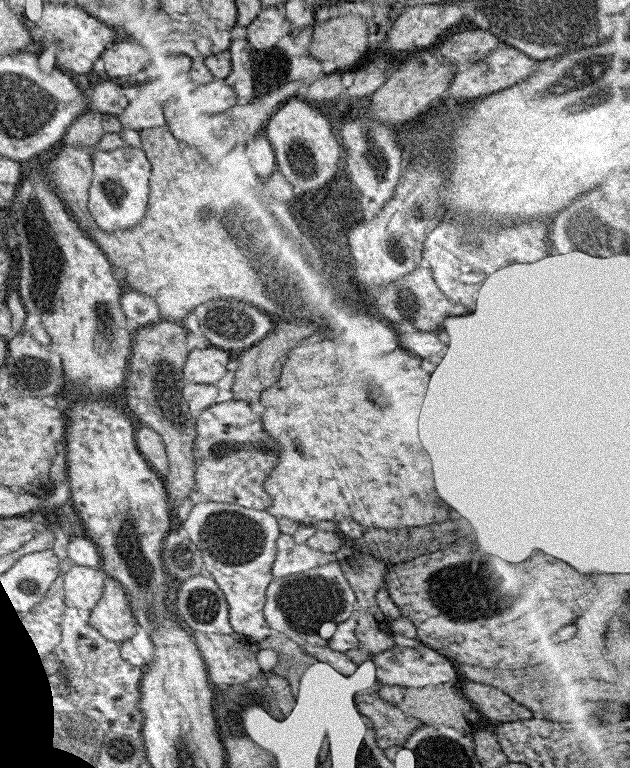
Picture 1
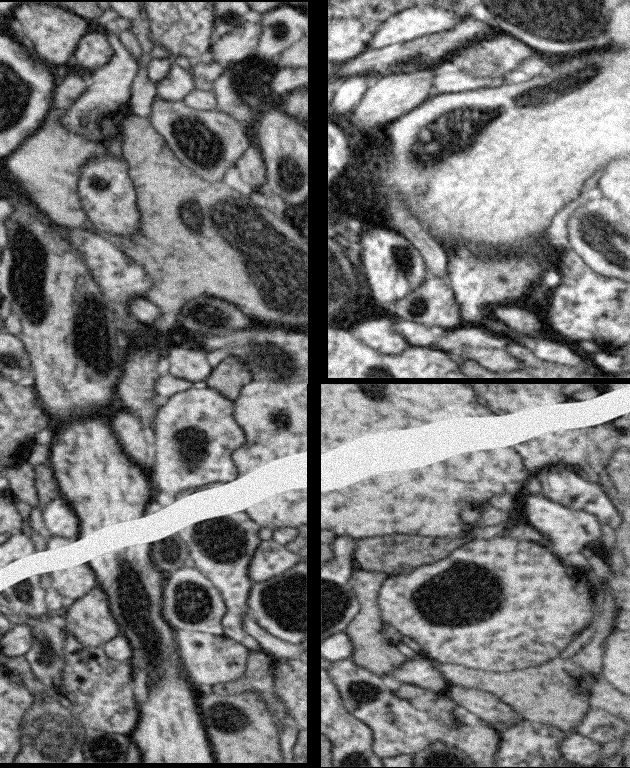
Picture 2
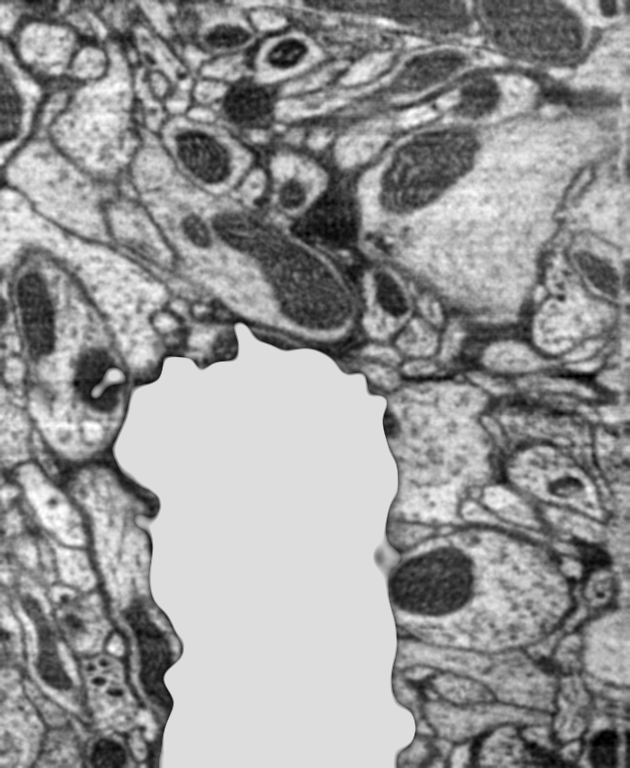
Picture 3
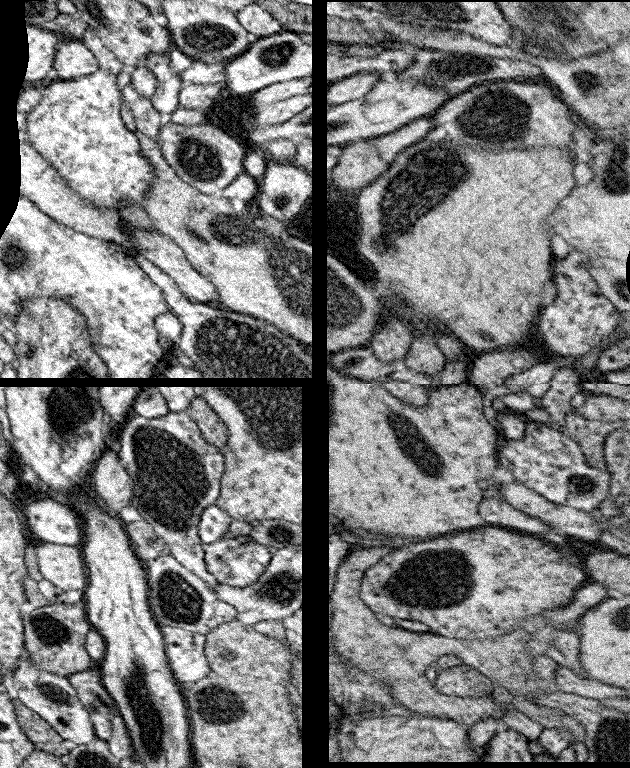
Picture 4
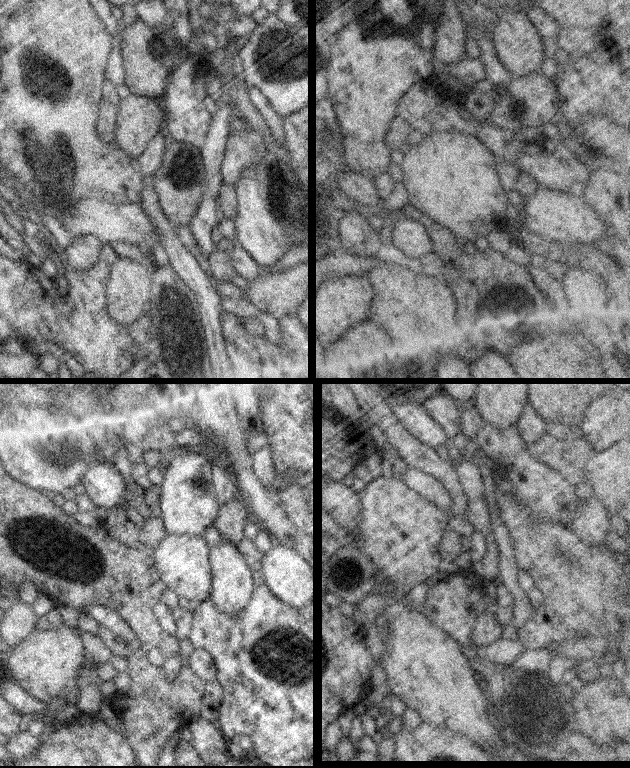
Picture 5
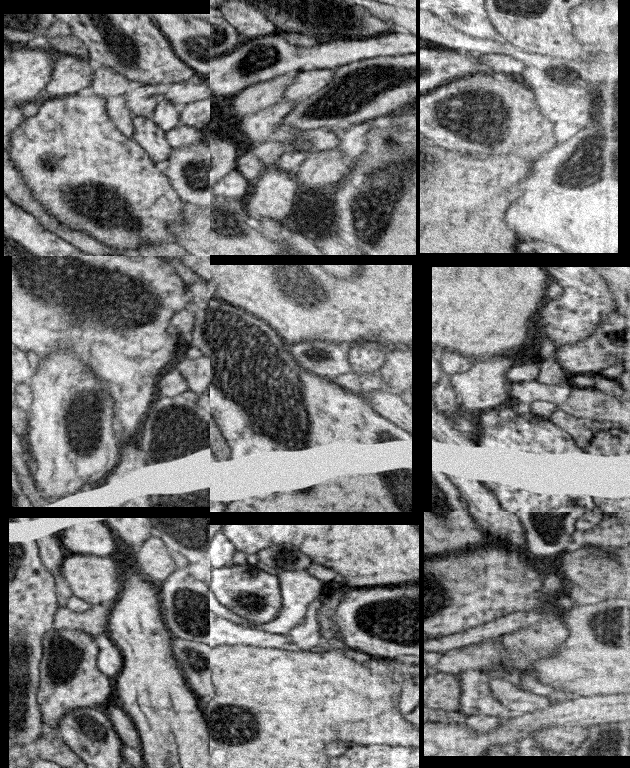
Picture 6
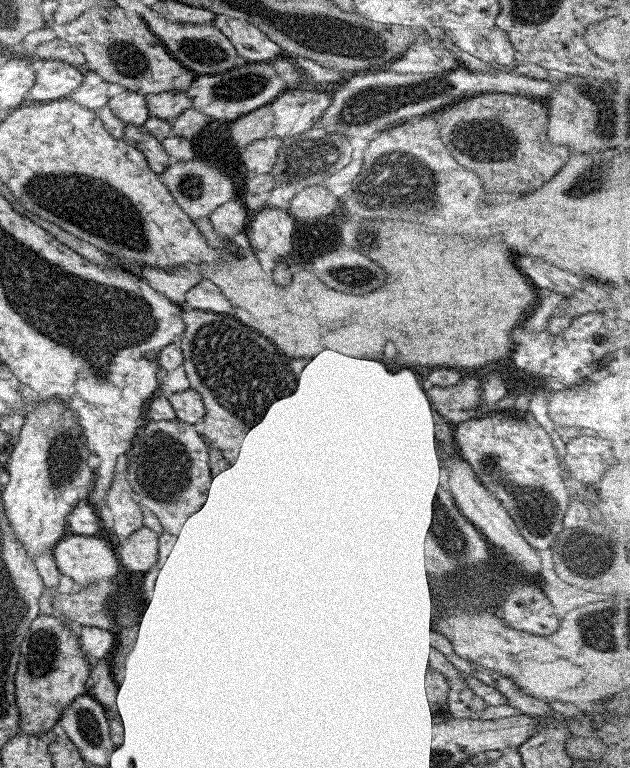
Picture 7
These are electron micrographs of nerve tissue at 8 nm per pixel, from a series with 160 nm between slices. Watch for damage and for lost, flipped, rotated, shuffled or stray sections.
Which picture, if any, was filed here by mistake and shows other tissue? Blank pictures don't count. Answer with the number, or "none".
5

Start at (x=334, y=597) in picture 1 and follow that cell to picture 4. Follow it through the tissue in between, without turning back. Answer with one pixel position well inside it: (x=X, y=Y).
(x=283, y=589)

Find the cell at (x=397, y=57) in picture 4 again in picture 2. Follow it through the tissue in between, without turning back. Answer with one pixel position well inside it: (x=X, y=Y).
(x=286, y=24)

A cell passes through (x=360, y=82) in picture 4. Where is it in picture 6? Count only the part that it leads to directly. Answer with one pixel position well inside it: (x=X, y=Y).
(x=306, y=84)

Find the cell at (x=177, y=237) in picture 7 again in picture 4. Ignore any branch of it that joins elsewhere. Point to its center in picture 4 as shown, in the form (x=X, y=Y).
(x=77, y=127)

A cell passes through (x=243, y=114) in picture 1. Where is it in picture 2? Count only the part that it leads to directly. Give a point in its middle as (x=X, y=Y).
(x=208, y=142)

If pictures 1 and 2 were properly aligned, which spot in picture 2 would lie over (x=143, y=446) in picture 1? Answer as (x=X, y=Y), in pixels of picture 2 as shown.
(x=127, y=423)

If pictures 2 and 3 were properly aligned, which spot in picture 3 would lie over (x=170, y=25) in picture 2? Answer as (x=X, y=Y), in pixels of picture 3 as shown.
(x=180, y=34)

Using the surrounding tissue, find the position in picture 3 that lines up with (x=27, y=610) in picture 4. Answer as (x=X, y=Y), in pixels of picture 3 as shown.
(x=40, y=608)

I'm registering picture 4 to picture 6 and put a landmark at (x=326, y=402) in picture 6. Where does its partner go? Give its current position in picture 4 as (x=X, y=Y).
(x=349, y=404)

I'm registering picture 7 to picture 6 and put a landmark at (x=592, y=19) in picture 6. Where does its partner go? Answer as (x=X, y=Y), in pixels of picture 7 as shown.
(x=605, y=26)

